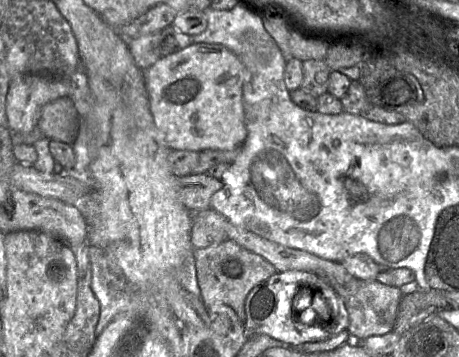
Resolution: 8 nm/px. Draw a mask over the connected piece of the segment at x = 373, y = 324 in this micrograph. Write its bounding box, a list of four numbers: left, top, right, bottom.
[330,278,403,340]

